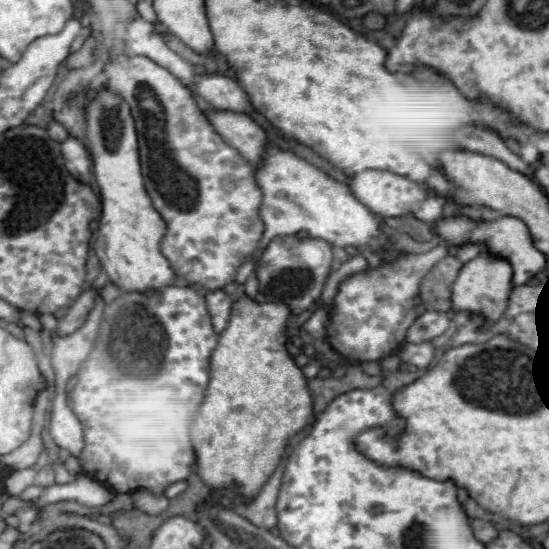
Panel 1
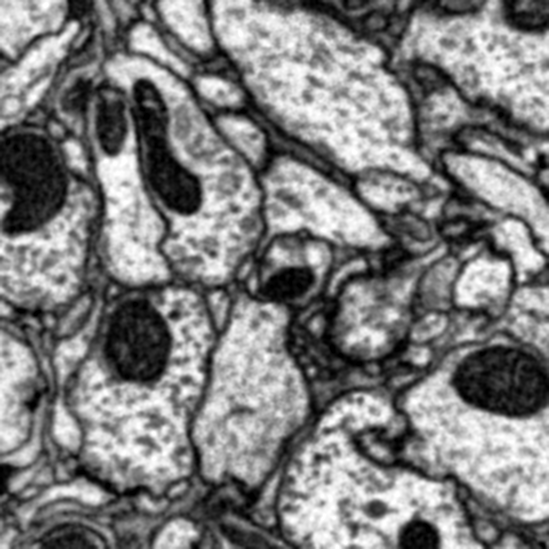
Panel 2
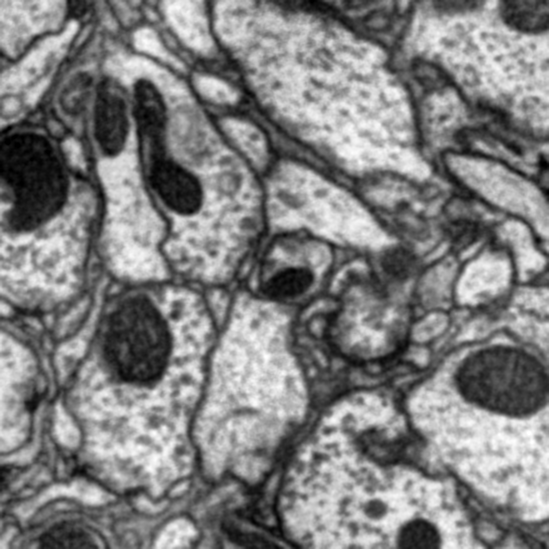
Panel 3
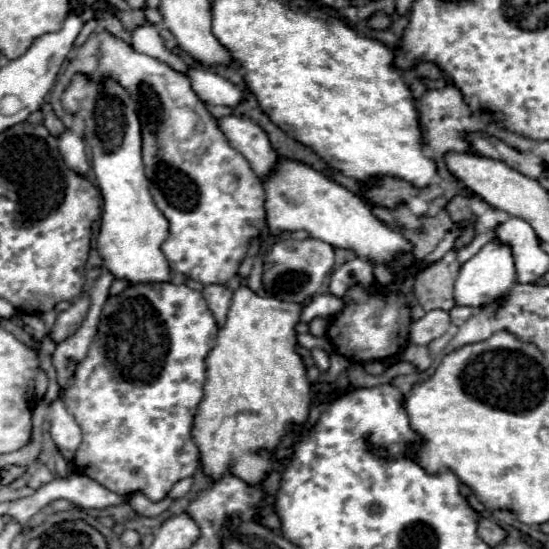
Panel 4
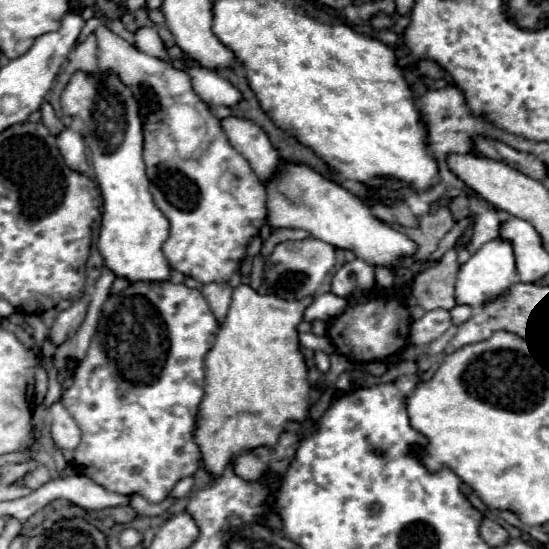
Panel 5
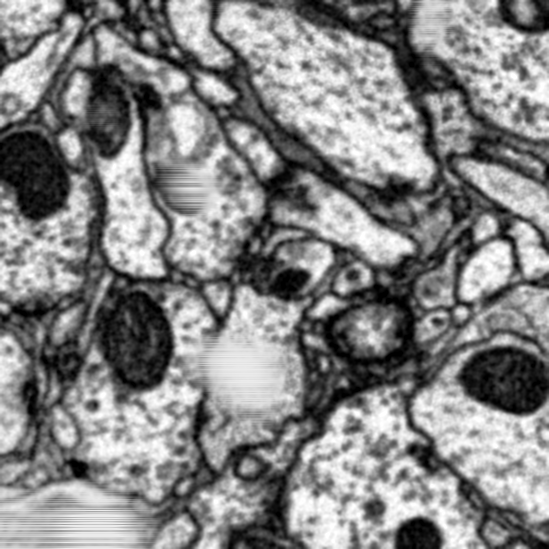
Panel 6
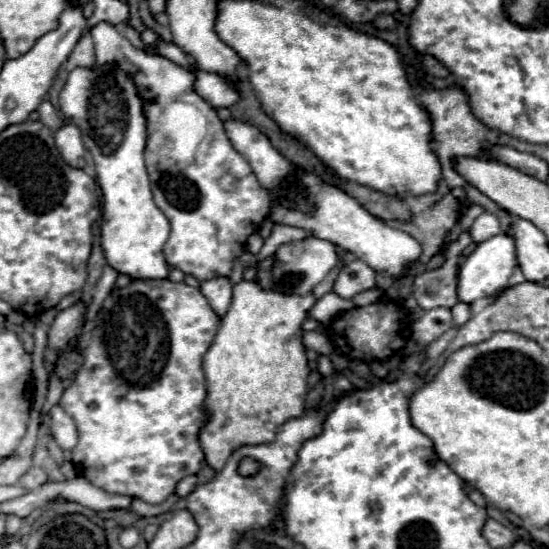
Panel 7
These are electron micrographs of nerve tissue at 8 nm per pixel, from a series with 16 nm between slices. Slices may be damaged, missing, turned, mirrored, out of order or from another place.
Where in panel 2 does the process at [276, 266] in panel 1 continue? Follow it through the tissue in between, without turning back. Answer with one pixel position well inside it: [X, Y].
[293, 270]

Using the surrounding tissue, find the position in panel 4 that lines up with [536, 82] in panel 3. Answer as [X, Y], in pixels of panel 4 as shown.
[536, 82]

